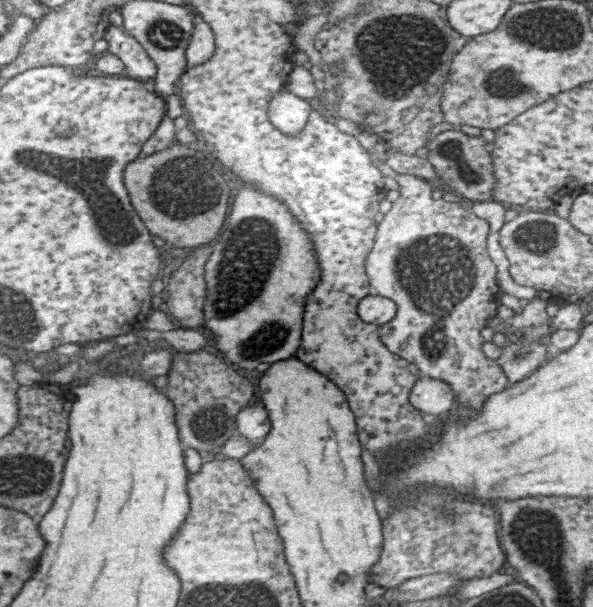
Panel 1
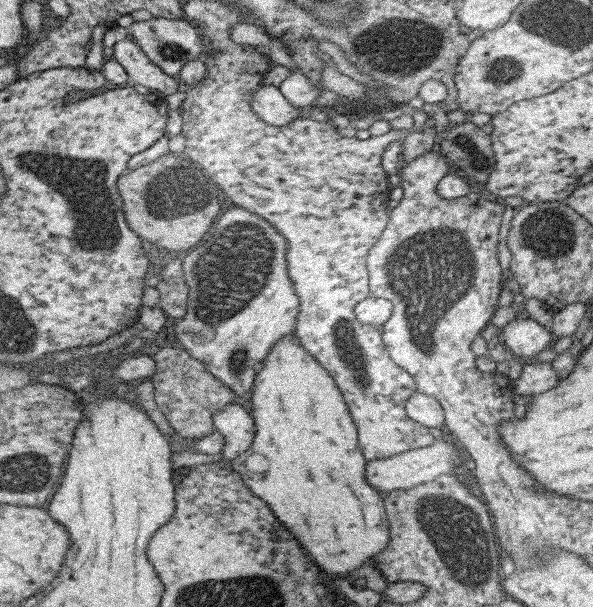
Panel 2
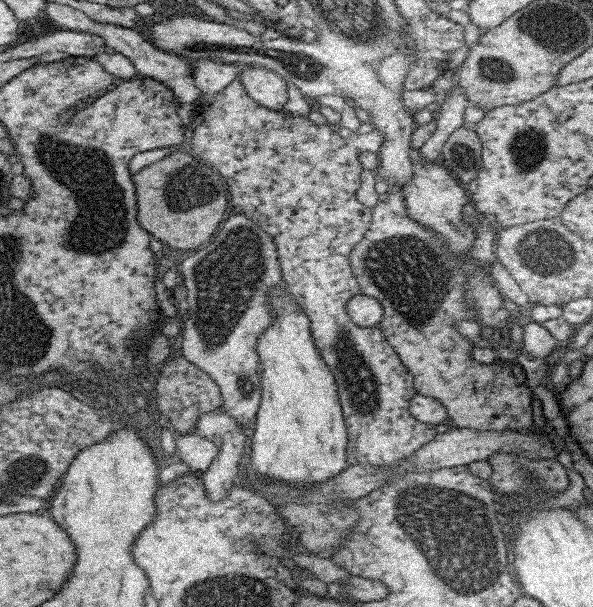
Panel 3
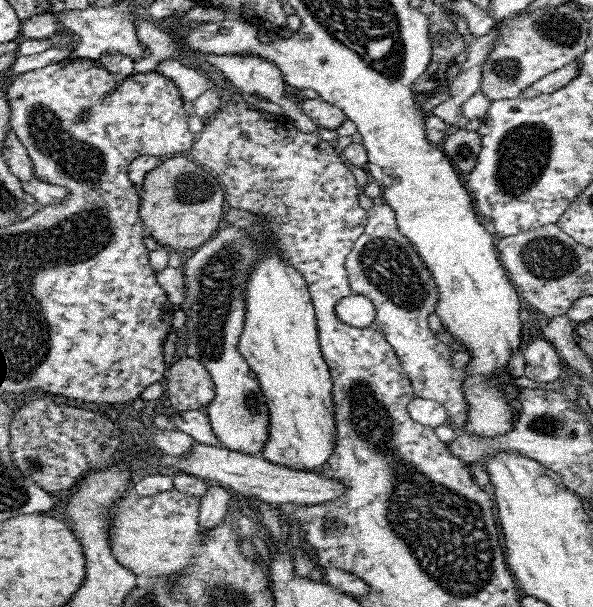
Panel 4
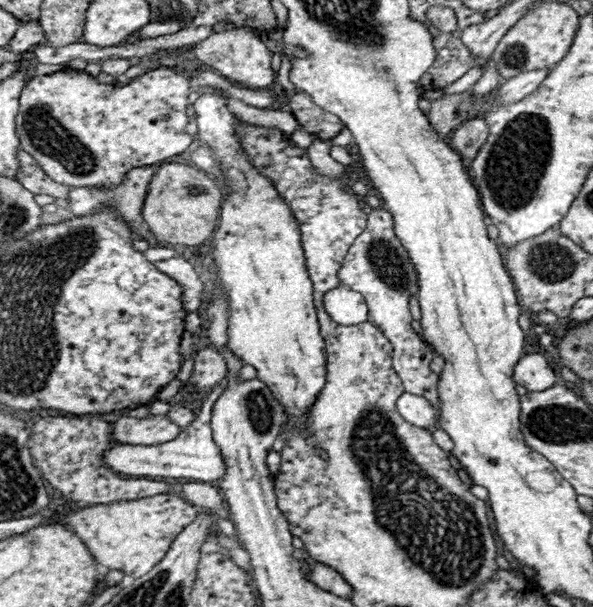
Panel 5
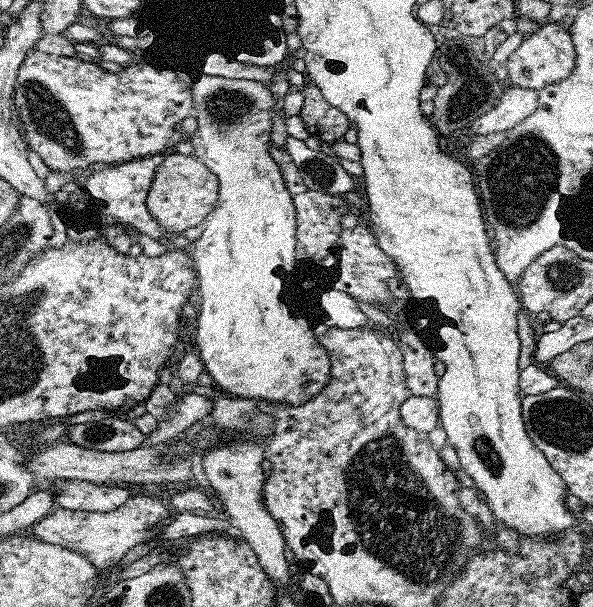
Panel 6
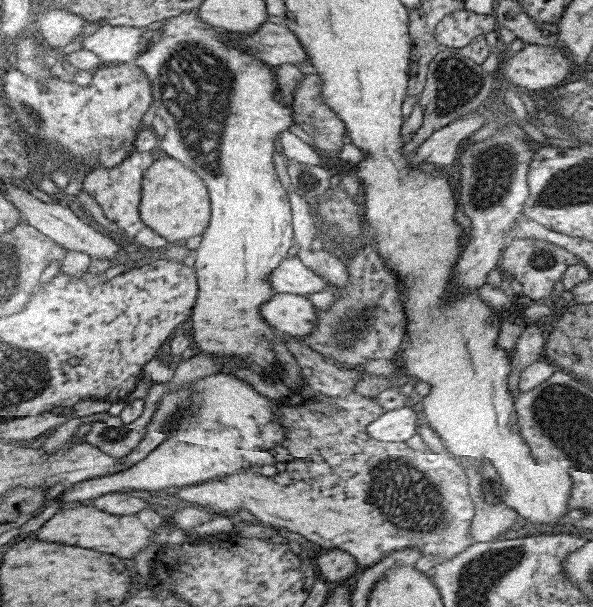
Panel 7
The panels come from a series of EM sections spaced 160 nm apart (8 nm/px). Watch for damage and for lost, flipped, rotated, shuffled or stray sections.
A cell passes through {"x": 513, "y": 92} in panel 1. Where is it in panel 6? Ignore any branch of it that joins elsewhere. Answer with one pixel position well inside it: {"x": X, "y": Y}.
{"x": 548, "y": 56}

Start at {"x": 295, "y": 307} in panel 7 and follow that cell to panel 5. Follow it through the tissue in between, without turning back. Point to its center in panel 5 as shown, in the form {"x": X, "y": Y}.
{"x": 345, "y": 307}

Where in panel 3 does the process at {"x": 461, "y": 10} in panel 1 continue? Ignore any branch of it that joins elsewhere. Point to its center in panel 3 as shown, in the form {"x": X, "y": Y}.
{"x": 491, "y": 9}

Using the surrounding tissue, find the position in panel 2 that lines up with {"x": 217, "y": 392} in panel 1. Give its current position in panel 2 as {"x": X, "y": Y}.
{"x": 212, "y": 387}

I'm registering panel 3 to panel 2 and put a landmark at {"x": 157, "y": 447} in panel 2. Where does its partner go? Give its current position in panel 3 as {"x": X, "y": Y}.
{"x": 159, "y": 451}

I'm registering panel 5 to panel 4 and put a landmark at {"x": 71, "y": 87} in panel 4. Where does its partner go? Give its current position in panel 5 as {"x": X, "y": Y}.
{"x": 68, "y": 93}

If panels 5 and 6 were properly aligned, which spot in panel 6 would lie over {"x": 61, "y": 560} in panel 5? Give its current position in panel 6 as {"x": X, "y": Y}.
{"x": 44, "y": 564}

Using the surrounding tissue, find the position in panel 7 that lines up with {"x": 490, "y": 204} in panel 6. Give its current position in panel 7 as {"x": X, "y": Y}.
{"x": 462, "y": 191}

